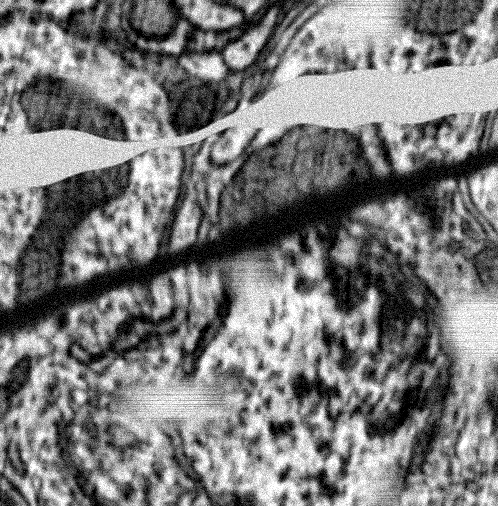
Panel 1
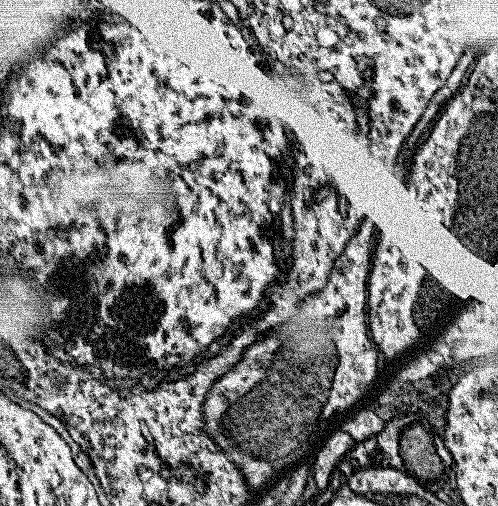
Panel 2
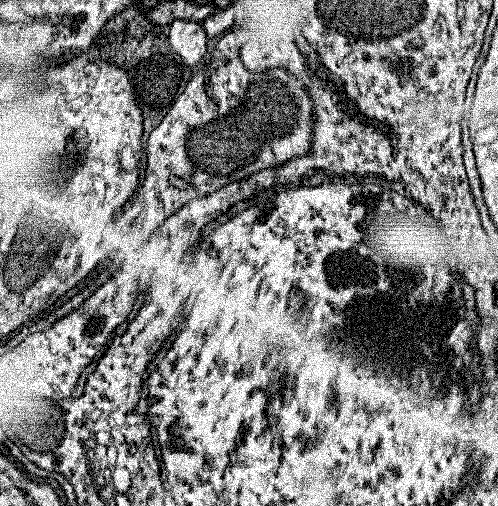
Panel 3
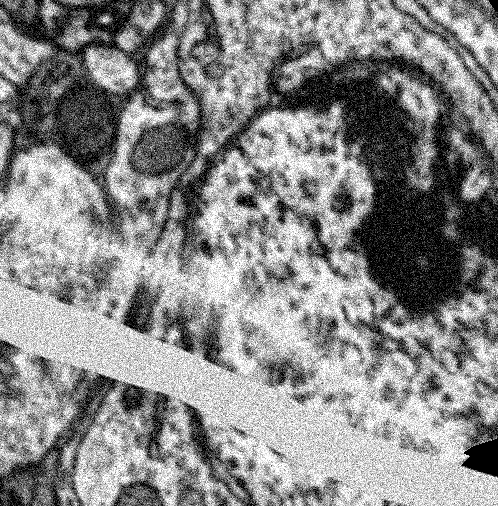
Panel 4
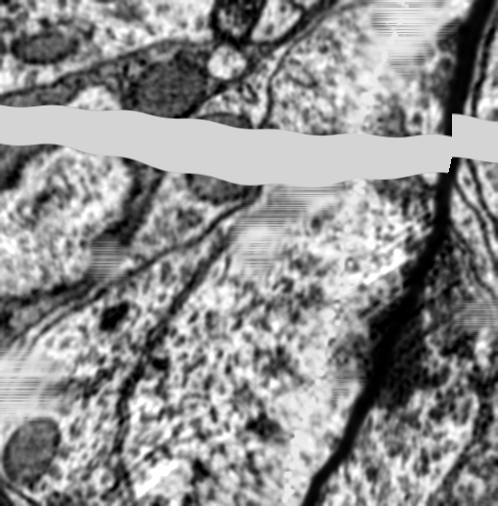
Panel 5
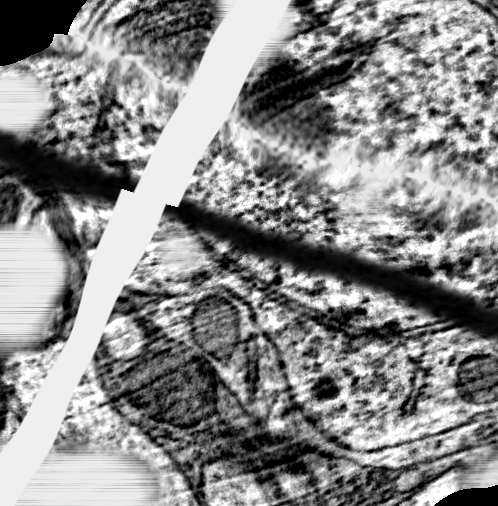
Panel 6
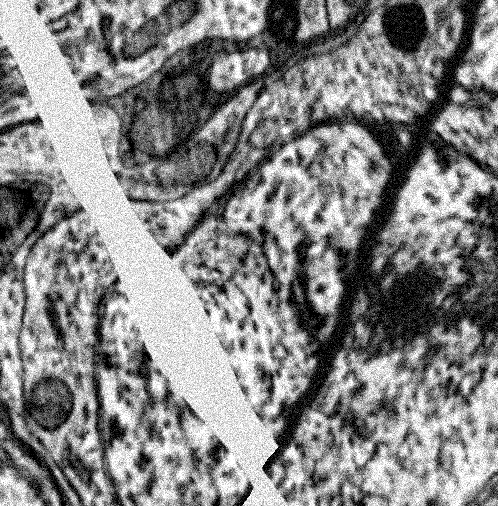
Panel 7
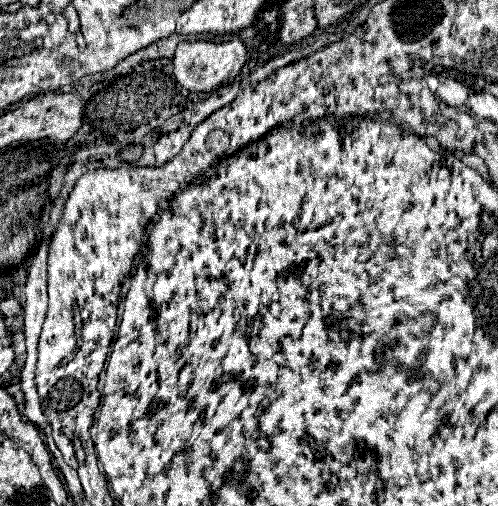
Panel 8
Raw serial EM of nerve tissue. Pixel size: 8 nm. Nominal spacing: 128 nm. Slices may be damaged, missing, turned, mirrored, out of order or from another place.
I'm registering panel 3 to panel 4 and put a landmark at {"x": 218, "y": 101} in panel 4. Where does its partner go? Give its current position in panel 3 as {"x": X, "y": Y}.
{"x": 275, "y": 126}

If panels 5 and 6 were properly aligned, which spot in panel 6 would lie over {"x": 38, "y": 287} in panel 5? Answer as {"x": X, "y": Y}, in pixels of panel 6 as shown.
{"x": 337, "y": 476}

